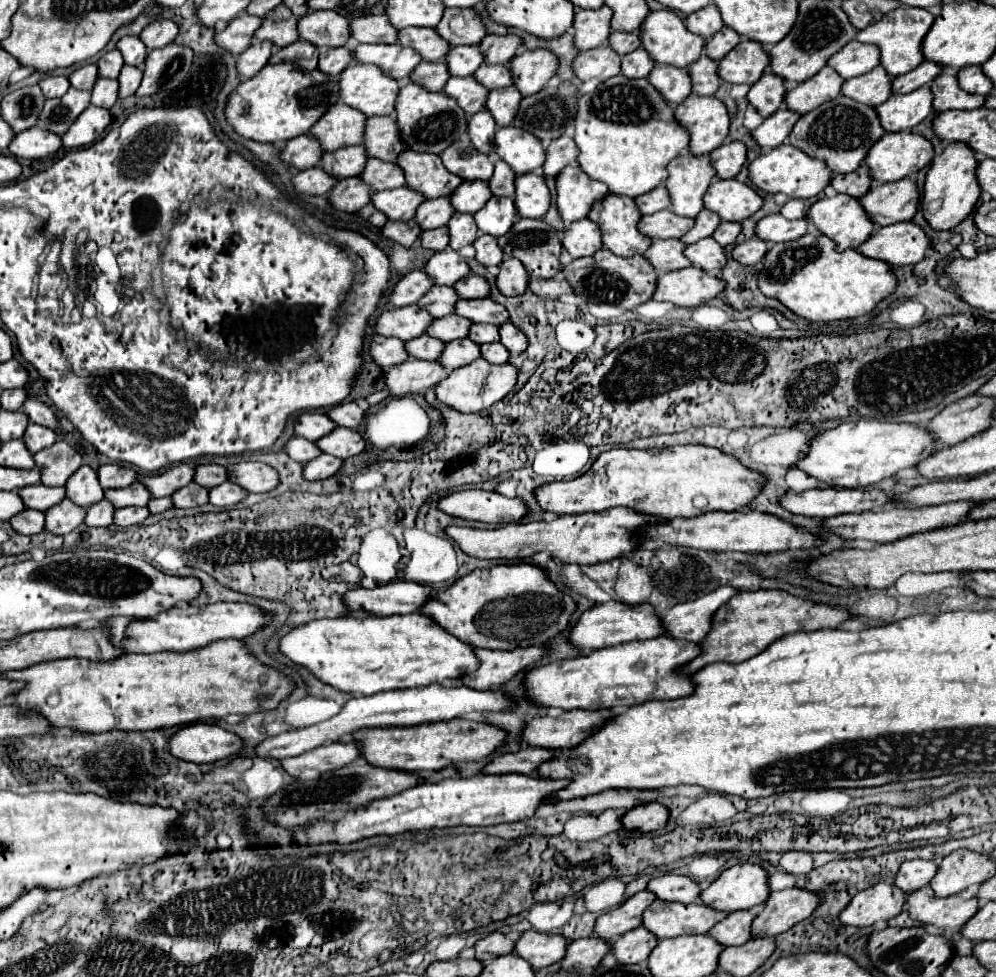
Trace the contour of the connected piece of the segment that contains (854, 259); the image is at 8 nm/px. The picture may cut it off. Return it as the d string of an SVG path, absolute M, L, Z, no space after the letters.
M811 228L805 236L791 242L773 244L767 250L757 286L765 298L779 300L799 318L811 322L833 322L869 314L895 290L897 280L891 266L885 266L885 262L867 258L857 250L837 252L833 240Z

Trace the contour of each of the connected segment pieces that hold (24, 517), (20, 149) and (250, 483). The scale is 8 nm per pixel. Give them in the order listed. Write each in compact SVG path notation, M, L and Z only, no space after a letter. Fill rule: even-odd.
M23 510L21 514L9 518L9 524L17 534L39 534L43 532L45 514L39 510Z
M37 126L15 134L13 142L9 144L9 152L17 158L45 158L49 154L55 154L61 148L61 136L41 130Z
M243 460L229 468L229 482L241 486L247 492L269 492L279 484L277 472L263 462Z

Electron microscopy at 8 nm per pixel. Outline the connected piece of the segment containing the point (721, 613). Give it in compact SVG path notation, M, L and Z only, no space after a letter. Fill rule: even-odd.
M757 590L757 592L741 592L733 596L725 606L717 610L713 616L713 628L709 636L701 642L703 652L691 660L683 672L695 674L707 664L713 662L743 662L757 654L761 654L771 642L791 632L813 632L823 628L839 628L843 622L851 618L847 608L815 604L811 600L793 596L785 590Z

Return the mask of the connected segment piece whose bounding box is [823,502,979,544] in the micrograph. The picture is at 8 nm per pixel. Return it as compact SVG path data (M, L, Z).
M951 502L951 504L939 504L929 506L925 510L905 510L905 508L885 508L885 510L873 510L873 512L861 512L861 514L839 514L833 518L825 518L823 524L837 536L843 536L847 540L875 540L881 544L895 542L901 538L907 538L911 534L929 532L947 528L951 524L961 524L969 520L969 510L979 506L979 502Z

